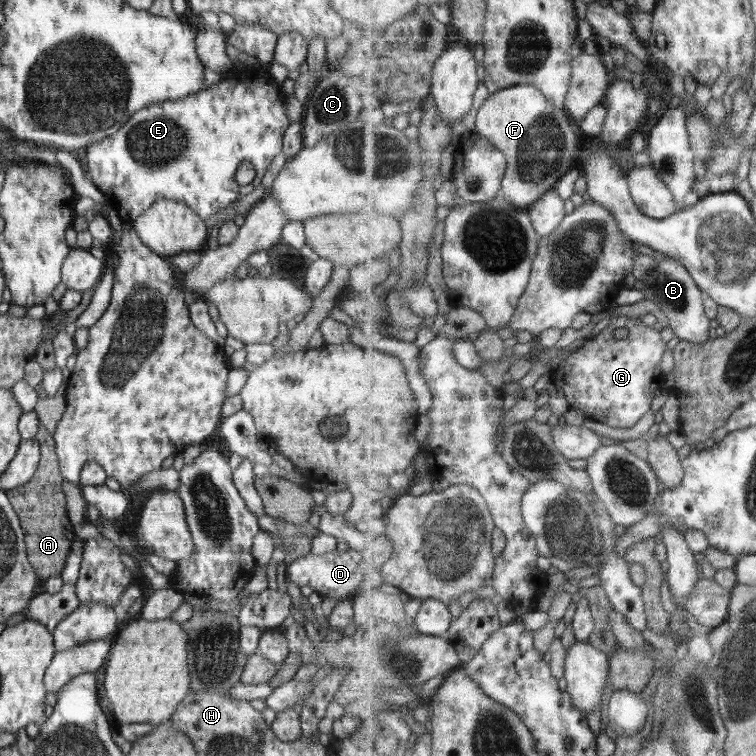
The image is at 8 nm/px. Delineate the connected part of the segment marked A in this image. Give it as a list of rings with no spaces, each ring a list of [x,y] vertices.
[[[39,422],[35,438],[40,443],[40,462],[36,472],[26,484],[5,493],[25,533],[28,561],[39,578],[47,580],[52,575],[62,577],[72,541],[76,536],[67,516],[67,501],[61,488],[63,478],[58,466],[53,434]]]

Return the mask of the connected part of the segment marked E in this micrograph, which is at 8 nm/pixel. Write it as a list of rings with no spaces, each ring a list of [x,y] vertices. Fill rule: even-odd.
[[[262,67],[233,68],[222,75],[218,84],[206,86],[202,92],[181,100],[154,103],[134,112],[120,130],[87,147],[87,169],[108,206],[116,210],[123,221],[133,223],[154,202],[164,199],[178,200],[192,208],[202,220],[208,220],[261,184],[274,157],[283,150],[283,138],[291,125],[286,115],[285,98],[288,96],[280,84],[271,79],[269,72],[263,73]],[[242,162],[252,163],[256,170],[254,180],[245,187],[236,181],[236,172]]]

